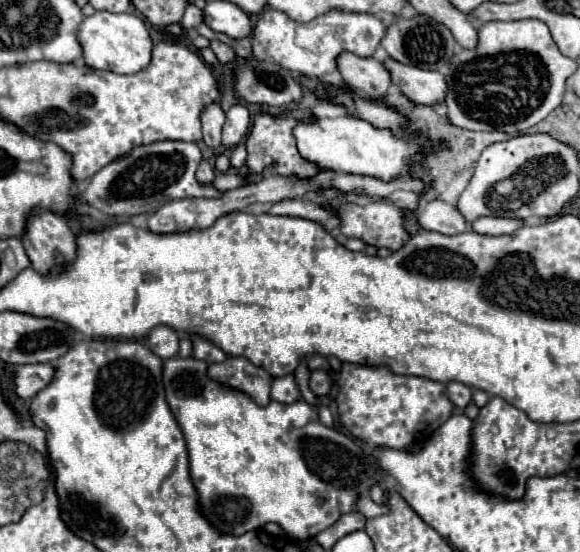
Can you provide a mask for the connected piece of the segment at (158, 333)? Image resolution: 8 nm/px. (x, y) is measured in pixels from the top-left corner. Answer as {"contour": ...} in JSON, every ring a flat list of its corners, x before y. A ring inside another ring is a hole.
{"contour":[[157,326,155,330,151,330,147,346,159,358,167,360,167,358,173,358,179,352,179,336,169,326]]}

